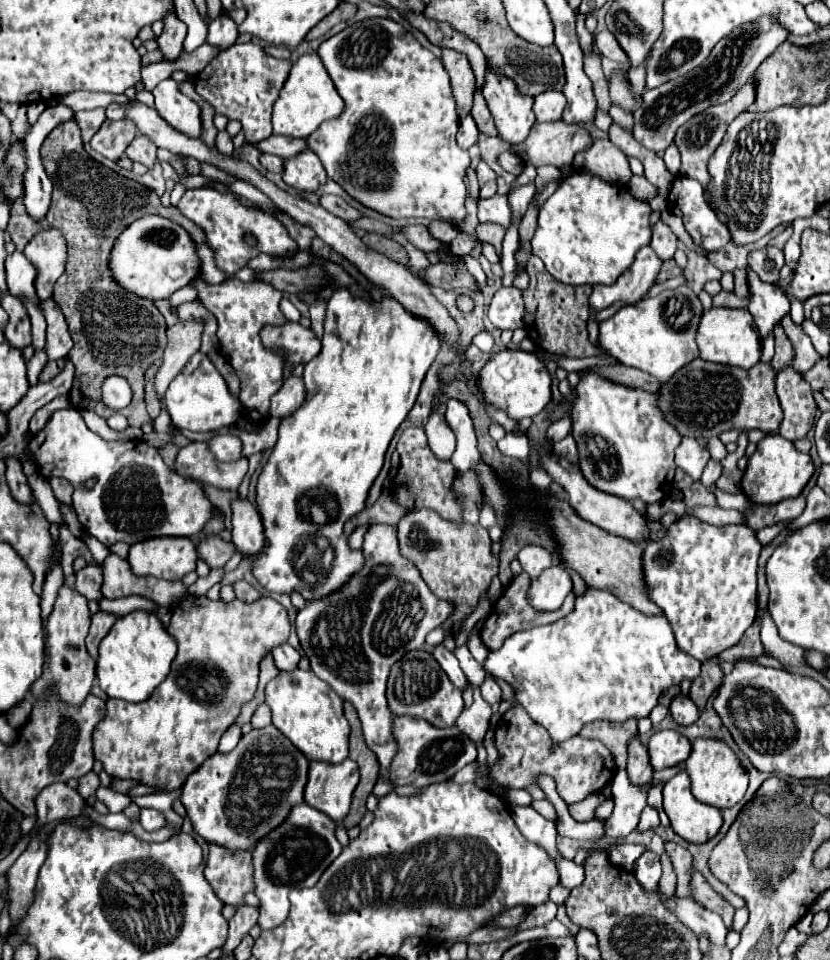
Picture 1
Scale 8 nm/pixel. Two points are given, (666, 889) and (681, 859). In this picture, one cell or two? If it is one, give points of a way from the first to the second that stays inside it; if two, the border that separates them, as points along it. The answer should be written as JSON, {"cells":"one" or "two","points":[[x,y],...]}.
{"cells":"two","points":[[665,853],[670,857],[672,866],[674,867],[677,876],[676,894]]}

